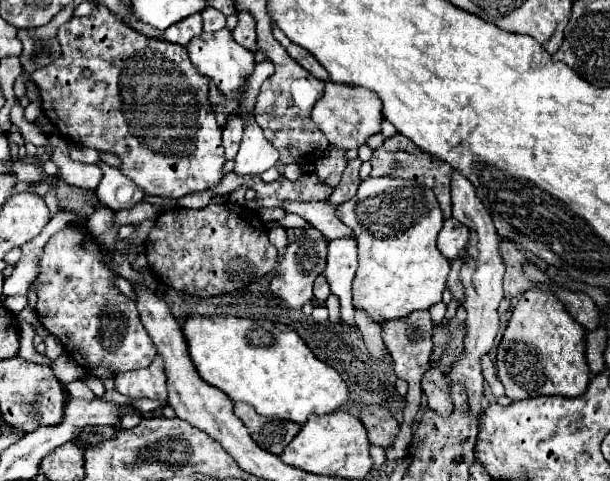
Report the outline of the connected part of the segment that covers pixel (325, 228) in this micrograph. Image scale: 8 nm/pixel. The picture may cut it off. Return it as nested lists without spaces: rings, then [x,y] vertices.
[[[284,201],[282,207],[284,207],[286,213],[296,213],[296,215],[302,215],[304,219],[308,219],[328,239],[336,239],[336,237],[350,237],[350,239],[354,239],[352,229],[346,227],[336,217],[336,207],[334,205],[302,203],[302,201]]]

